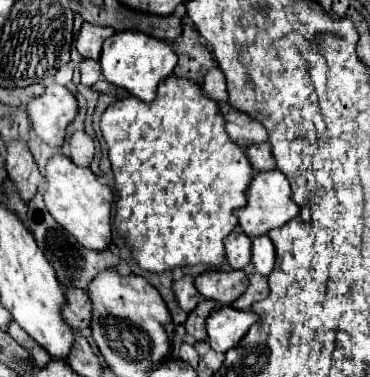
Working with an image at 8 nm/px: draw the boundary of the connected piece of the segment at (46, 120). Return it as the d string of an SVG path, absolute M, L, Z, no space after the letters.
M49 84L43 96L27 104L29 120L39 138L49 146L63 146L67 126L77 116L75 96L61 84Z

